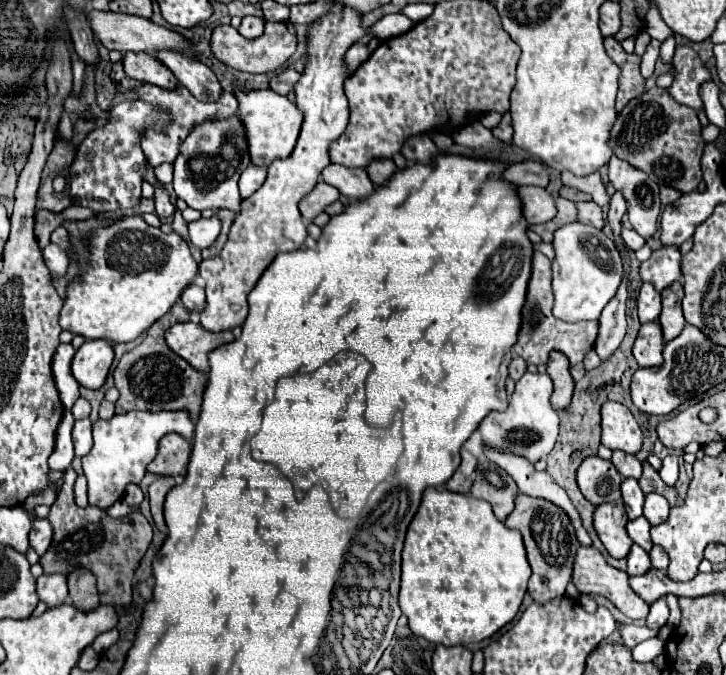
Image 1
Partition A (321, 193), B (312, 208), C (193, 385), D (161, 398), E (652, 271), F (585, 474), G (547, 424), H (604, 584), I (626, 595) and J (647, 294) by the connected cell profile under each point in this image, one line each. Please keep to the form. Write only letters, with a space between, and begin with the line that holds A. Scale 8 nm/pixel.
A B
C D
E
F
G
H I
J

